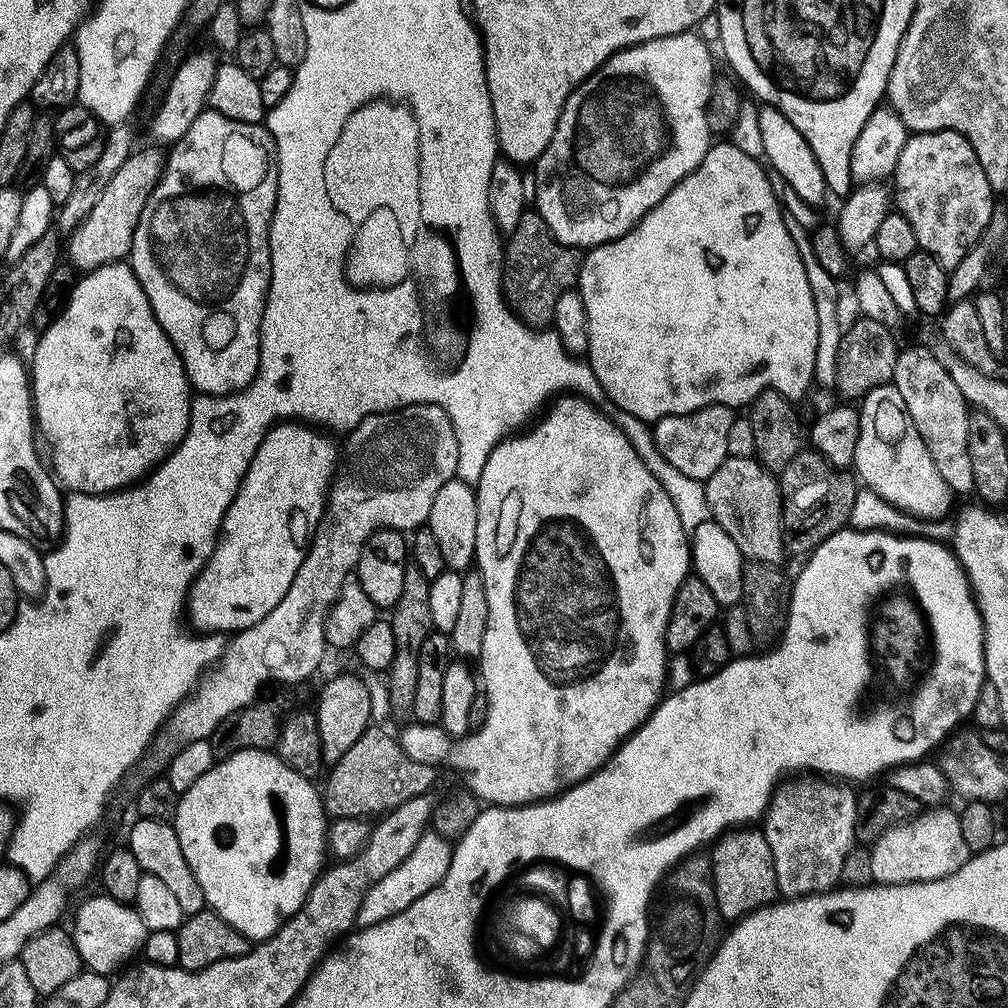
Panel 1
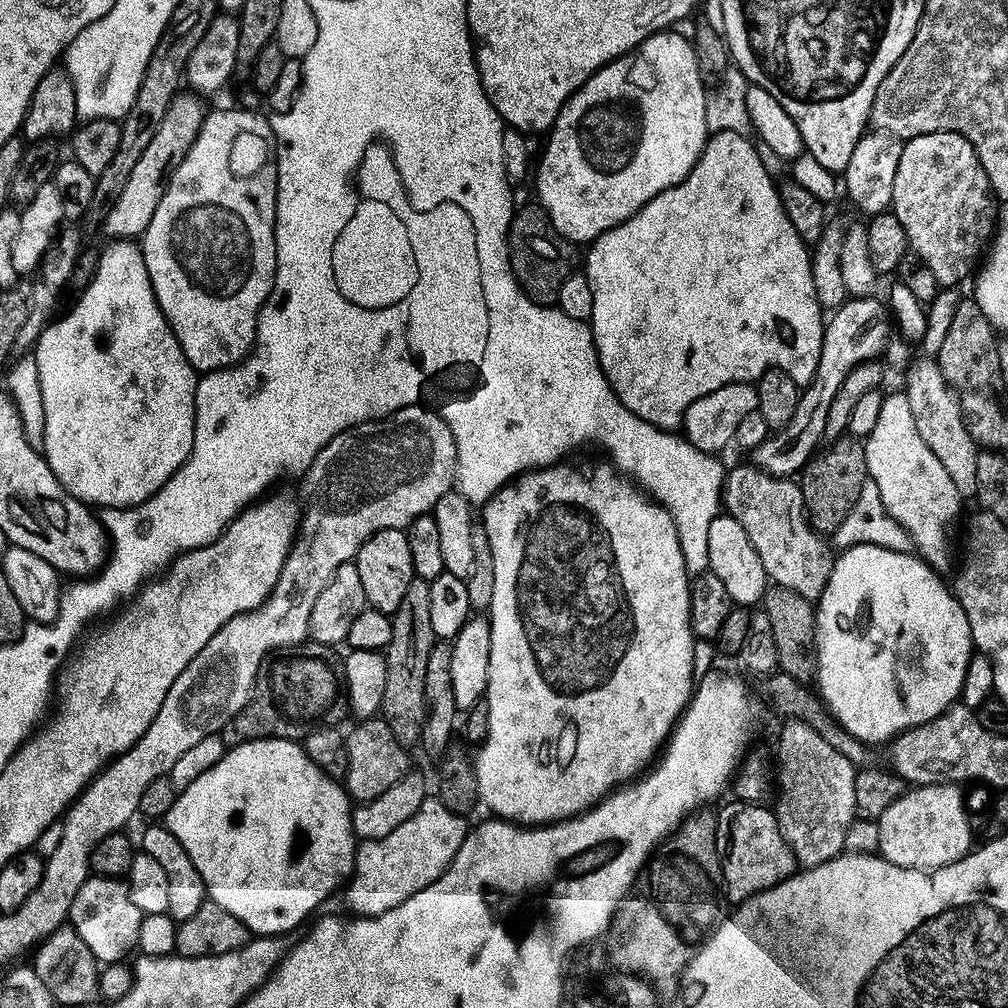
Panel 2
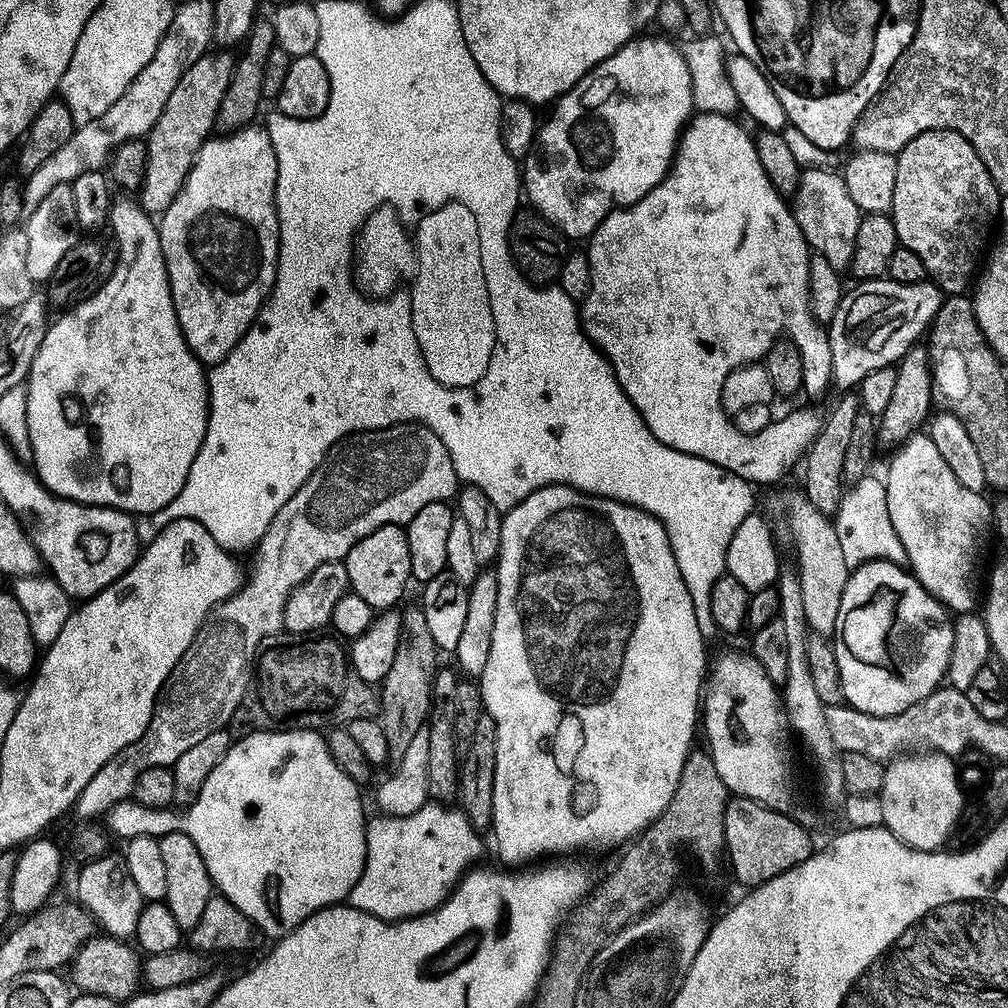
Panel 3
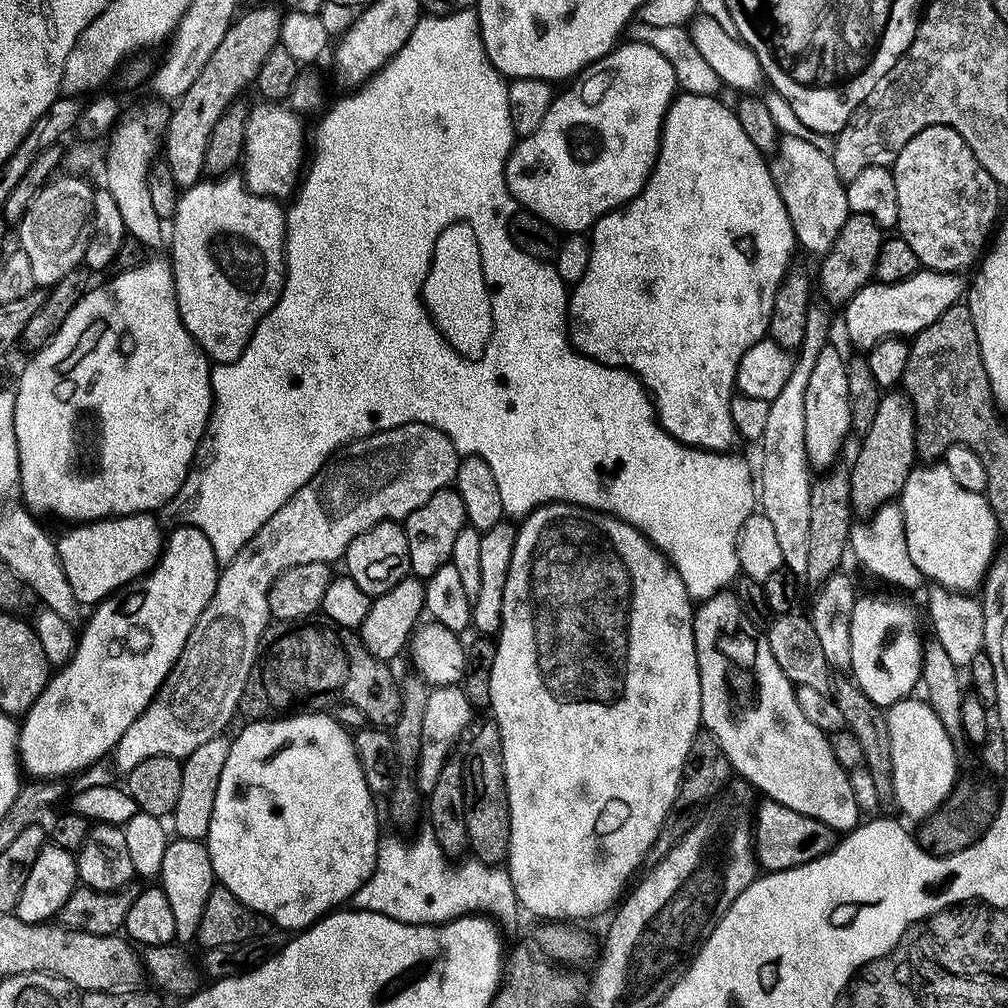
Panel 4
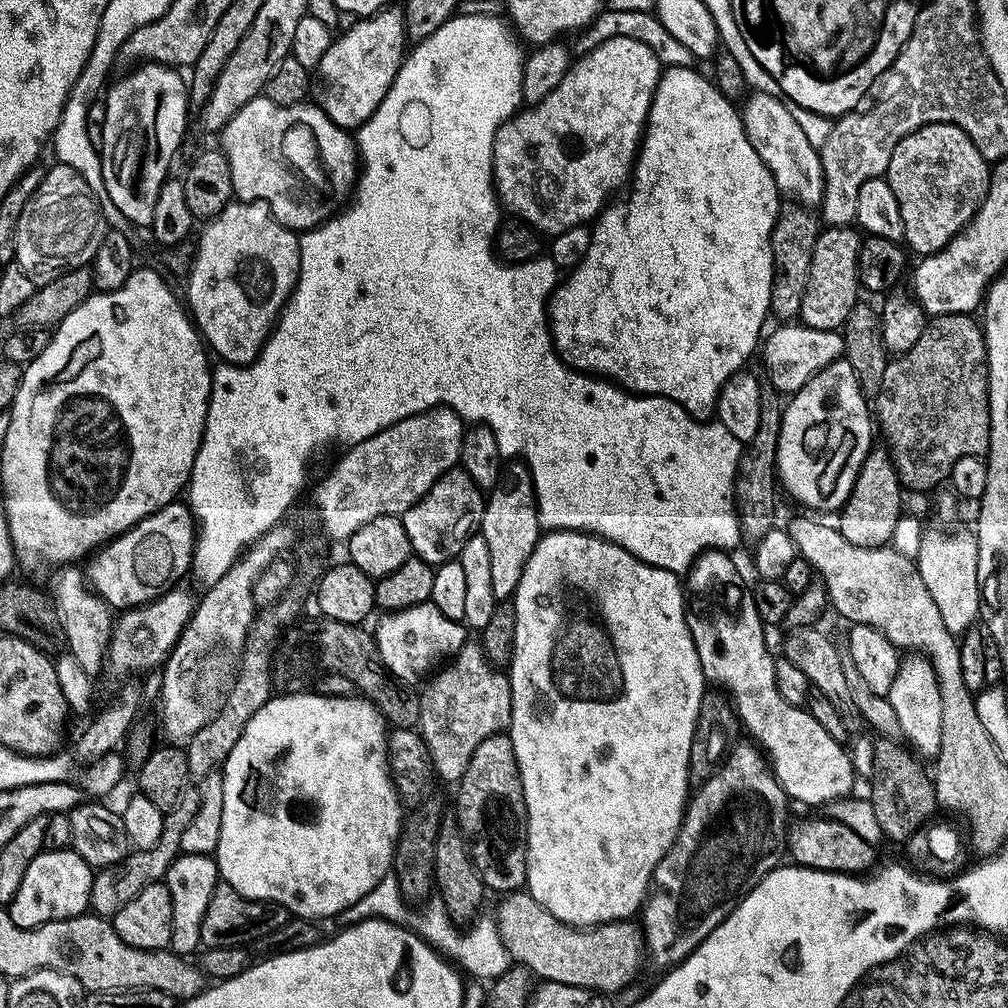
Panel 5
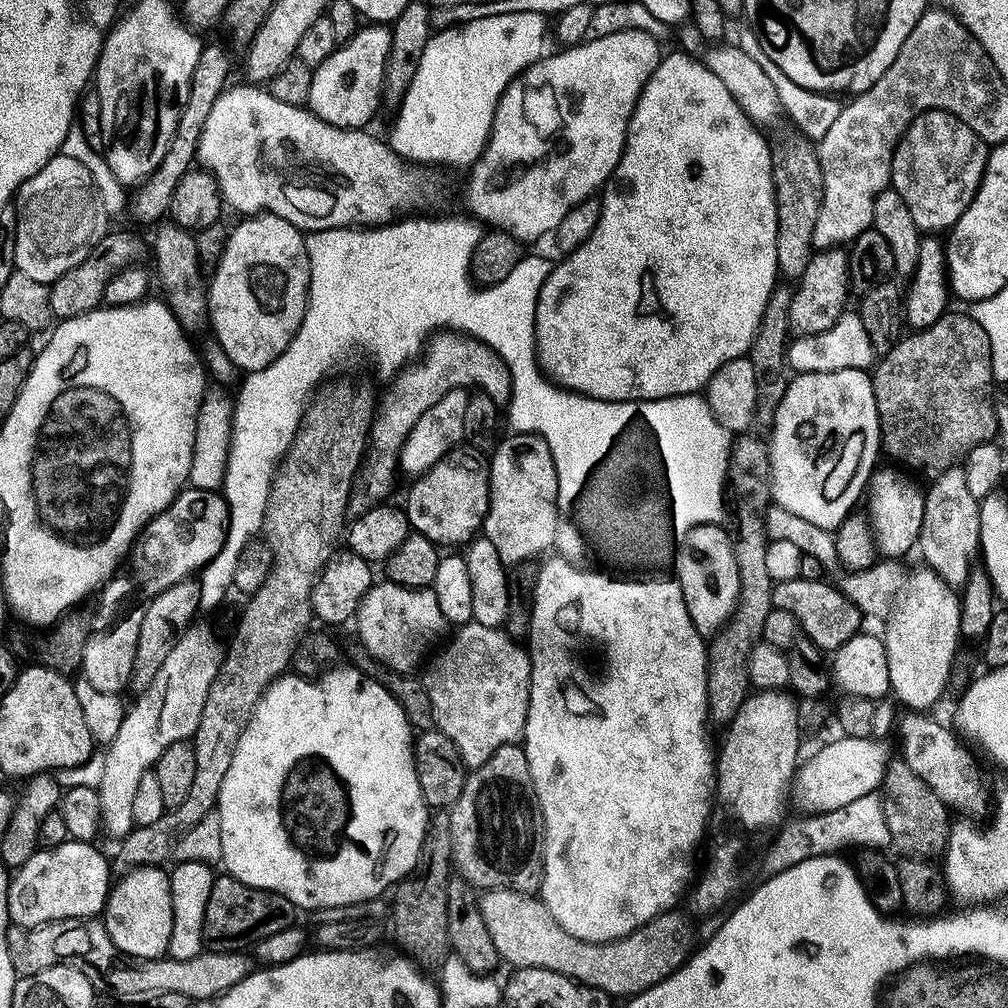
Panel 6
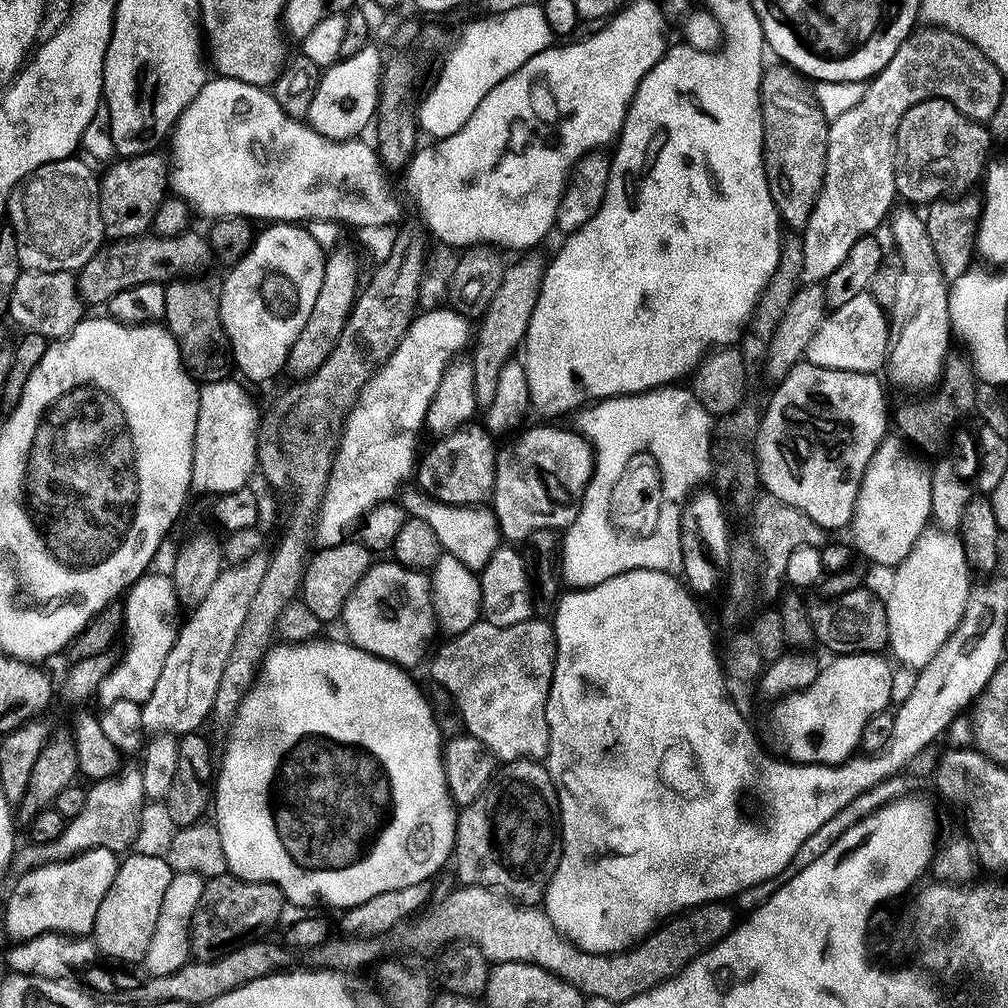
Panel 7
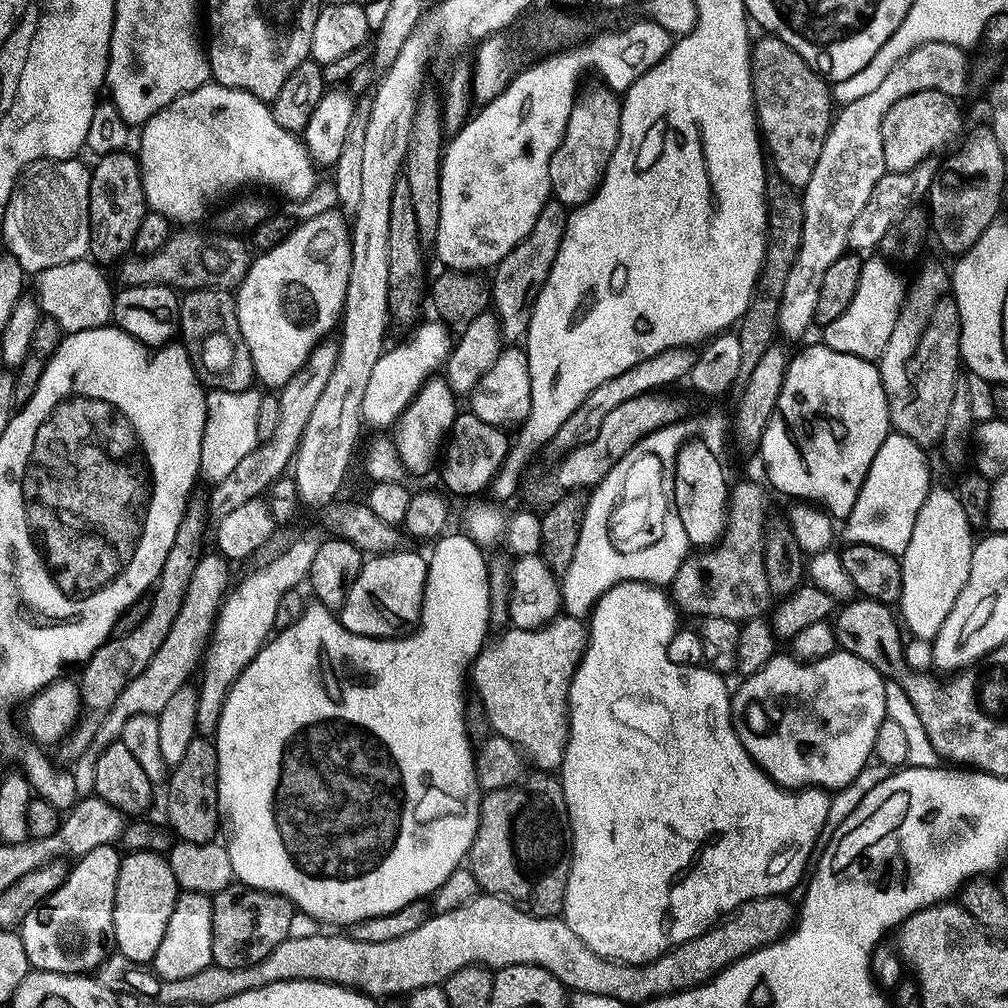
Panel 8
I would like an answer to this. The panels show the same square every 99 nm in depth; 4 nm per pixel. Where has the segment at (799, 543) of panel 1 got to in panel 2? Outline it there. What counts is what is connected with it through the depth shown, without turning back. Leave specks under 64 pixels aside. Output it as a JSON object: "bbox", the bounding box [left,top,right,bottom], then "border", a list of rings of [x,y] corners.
{"bbox":[798,436,870,534],"border":[[[843,436],[833,441],[828,448],[825,455],[823,452],[813,455],[798,476],[811,521],[822,534],[834,533],[857,502],[863,483],[870,479],[863,441],[857,437]]]}

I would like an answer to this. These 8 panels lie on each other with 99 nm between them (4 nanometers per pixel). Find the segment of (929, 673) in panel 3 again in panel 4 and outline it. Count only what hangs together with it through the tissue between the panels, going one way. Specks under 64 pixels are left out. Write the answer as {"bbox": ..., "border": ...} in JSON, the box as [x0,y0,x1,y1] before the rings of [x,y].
{"bbox":[850,596,924,706],"border":[[[863,596],[853,606],[850,624],[850,669],[851,675],[858,678],[860,688],[878,706],[891,706],[913,695],[912,687],[922,680],[924,649],[920,632],[916,629],[916,616],[908,604],[900,600],[891,600],[888,596]]]}

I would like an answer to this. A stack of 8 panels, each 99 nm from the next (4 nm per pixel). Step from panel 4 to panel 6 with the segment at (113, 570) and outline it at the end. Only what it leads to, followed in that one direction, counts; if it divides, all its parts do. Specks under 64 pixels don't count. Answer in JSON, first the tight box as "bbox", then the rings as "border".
{"bbox":[130,486,228,598],"border":[[[188,486],[175,496],[162,510],[153,516],[152,521],[146,525],[140,533],[135,544],[132,545],[130,553],[130,564],[132,560],[132,576],[136,584],[145,592],[148,598],[158,595],[160,592],[174,586],[175,583],[195,577],[201,568],[207,566],[215,556],[224,548],[228,537],[228,503],[224,501],[219,491],[210,489],[196,489]]]}

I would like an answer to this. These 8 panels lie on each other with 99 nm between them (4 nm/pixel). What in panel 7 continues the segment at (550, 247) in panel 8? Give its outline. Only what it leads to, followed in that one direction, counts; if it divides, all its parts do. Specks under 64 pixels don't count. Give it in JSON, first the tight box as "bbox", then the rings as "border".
{"bbox":[471,250,546,409],"border":[[[532,250],[524,256],[521,260],[516,260],[507,265],[504,269],[504,277],[502,278],[502,286],[498,286],[498,294],[494,294],[494,298],[490,302],[490,306],[484,311],[482,319],[479,321],[480,332],[478,328],[478,335],[474,340],[474,348],[476,350],[471,355],[472,369],[474,370],[474,394],[476,395],[477,409],[488,409],[491,402],[494,401],[494,396],[498,392],[500,386],[500,375],[508,362],[517,355],[518,349],[523,345],[524,335],[528,333],[530,326],[530,314],[534,314],[534,306],[538,302],[538,294],[540,287],[544,281],[544,270],[546,267],[545,257],[539,256],[539,251]]]}

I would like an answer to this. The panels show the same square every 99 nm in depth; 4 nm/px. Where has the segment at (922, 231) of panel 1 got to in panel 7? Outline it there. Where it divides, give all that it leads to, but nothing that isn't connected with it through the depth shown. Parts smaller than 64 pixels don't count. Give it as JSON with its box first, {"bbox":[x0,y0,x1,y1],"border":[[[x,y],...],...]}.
{"bbox":[892,100,989,206],"border":[[[923,100],[918,106],[910,106],[898,122],[894,139],[892,169],[897,197],[912,206],[945,199],[959,184],[976,175],[977,179],[985,171],[988,144],[989,129],[966,118],[949,100]]]}

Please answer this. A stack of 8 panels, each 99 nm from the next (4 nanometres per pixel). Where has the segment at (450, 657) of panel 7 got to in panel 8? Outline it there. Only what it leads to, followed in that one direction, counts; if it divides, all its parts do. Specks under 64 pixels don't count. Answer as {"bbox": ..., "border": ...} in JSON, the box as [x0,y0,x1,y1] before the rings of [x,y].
{"bbox":[470,614,588,770],"border":[[[561,614],[541,628],[509,627],[501,631],[500,640],[485,643],[470,665],[470,684],[476,687],[474,696],[481,700],[493,733],[508,738],[517,745],[540,770],[559,769],[568,741],[568,691],[576,667],[588,645],[588,630],[583,619]]]}

